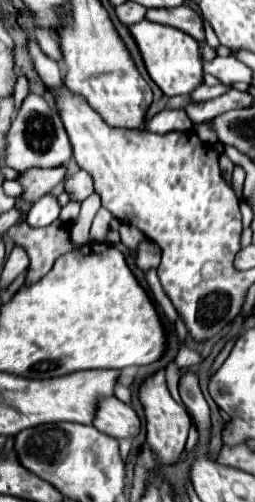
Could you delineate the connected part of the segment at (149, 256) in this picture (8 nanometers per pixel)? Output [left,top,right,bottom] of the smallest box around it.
[136,239,160,271]

